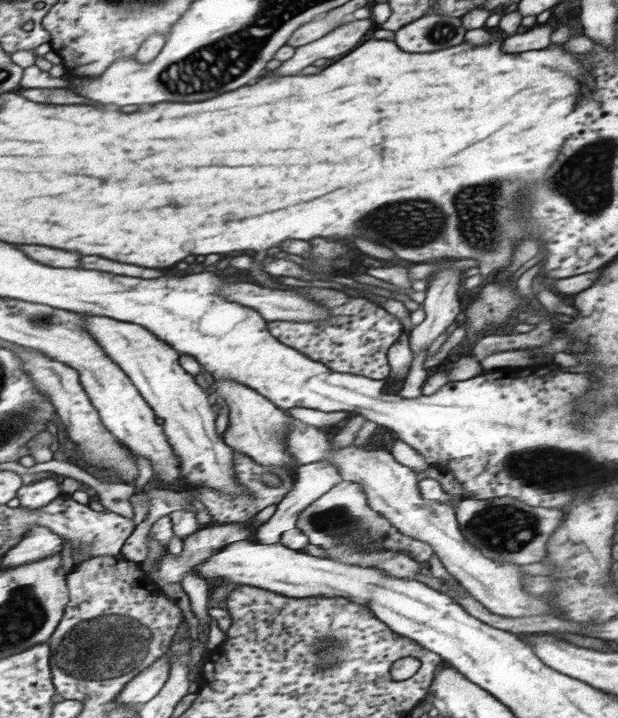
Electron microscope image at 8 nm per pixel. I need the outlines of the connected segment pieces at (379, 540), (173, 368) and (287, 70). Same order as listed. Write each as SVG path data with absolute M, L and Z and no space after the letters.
M343 480L307 505L296 521L295 528L307 536L309 543L324 550L348 546L348 548L354 548L355 551L383 551L389 549L389 551L407 554L412 560L418 562L421 567L419 570L426 573L428 572L427 564L434 555L428 544L401 534L391 526L391 523L385 517L371 510L367 506L367 498L361 492L359 484Z
M82 314L82 324L85 331L89 332L103 351L130 376L133 384L142 392L145 400L154 408L156 416L164 426L167 438L179 455L182 464L183 478L186 480L186 487L197 488L199 485L209 485L219 491L225 491L231 495L243 495L249 490L245 490L243 484L239 484L239 478L235 476L235 451L224 440L224 436L217 434L214 404L206 389L201 388L195 377L183 368L180 364L181 354L167 342L159 339L150 329L142 325L133 324L126 321L114 320L107 316L94 316L93 314Z
M355 20L355 22L345 22L343 26L335 28L333 32L325 34L325 38L321 36L315 42L303 44L299 48L295 48L293 58L281 62L281 66L277 68L277 76L293 76L297 74L301 68L305 68L307 64L313 64L315 60L321 58L335 58L341 54L347 54L353 50L355 42L361 40L361 36L371 28L369 20Z

